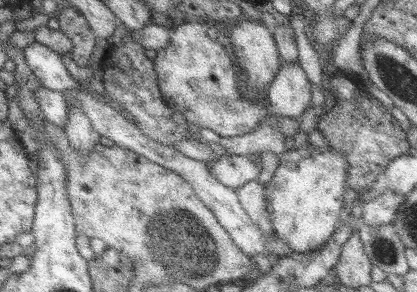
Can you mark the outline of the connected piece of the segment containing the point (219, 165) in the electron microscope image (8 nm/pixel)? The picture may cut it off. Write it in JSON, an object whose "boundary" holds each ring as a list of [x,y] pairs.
{"boundary":[[[218,154],[214,162],[208,163],[208,173],[219,184],[235,191],[241,185],[254,181],[260,167],[247,156]]]}

